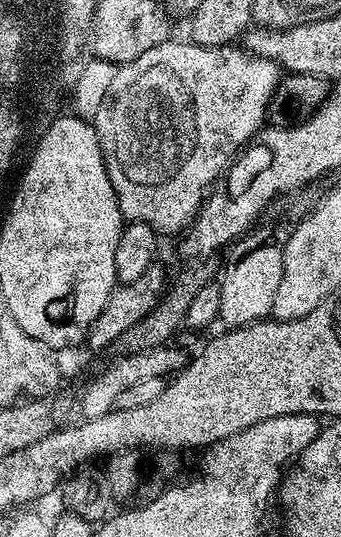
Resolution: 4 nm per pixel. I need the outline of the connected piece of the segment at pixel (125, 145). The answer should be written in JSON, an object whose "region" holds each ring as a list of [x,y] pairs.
{"region":[[[171,38],[165,44],[152,46],[152,50],[144,50],[144,54],[140,54],[140,58],[121,65],[112,80],[112,86],[108,88],[107,96],[100,103],[100,108],[92,119],[96,134],[100,138],[100,150],[106,163],[112,188],[116,190],[116,202],[120,202],[123,221],[142,220],[148,226],[152,226],[154,231],[159,234],[178,231],[181,233],[183,230],[189,229],[190,225],[194,223],[195,216],[198,215],[215,185],[223,179],[224,173],[229,169],[236,153],[243,146],[249,145],[259,135],[263,125],[267,123],[270,99],[280,79],[280,65],[274,60],[251,56],[249,52],[238,46],[205,48],[199,44],[183,40]]]}

